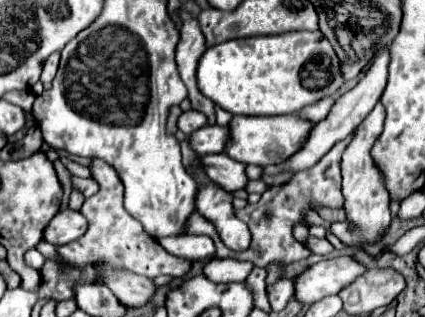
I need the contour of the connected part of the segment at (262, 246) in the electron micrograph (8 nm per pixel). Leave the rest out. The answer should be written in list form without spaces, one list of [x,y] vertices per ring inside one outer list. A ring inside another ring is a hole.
[[[346,137],[344,141],[338,141],[314,167],[298,171],[292,181],[284,183],[284,185],[276,185],[270,187],[266,193],[262,193],[258,203],[248,203],[244,209],[238,209],[238,217],[242,221],[246,221],[246,225],[250,227],[252,233],[252,241],[250,247],[246,251],[232,251],[228,247],[224,247],[222,239],[218,237],[214,225],[210,225],[202,215],[194,213],[188,217],[186,221],[186,233],[188,235],[208,235],[214,245],[216,245],[216,253],[218,257],[234,257],[234,259],[242,259],[242,261],[254,261],[256,267],[264,267],[272,261],[284,261],[284,263],[292,263],[292,261],[300,261],[306,259],[310,255],[308,249],[304,249],[302,243],[298,243],[292,235],[292,227],[294,223],[302,223],[302,211],[304,209],[316,209],[316,205],[322,207],[342,207],[344,205],[344,195],[342,195],[342,175],[340,175],[340,157],[346,149],[346,145],[350,143],[350,137]]]

